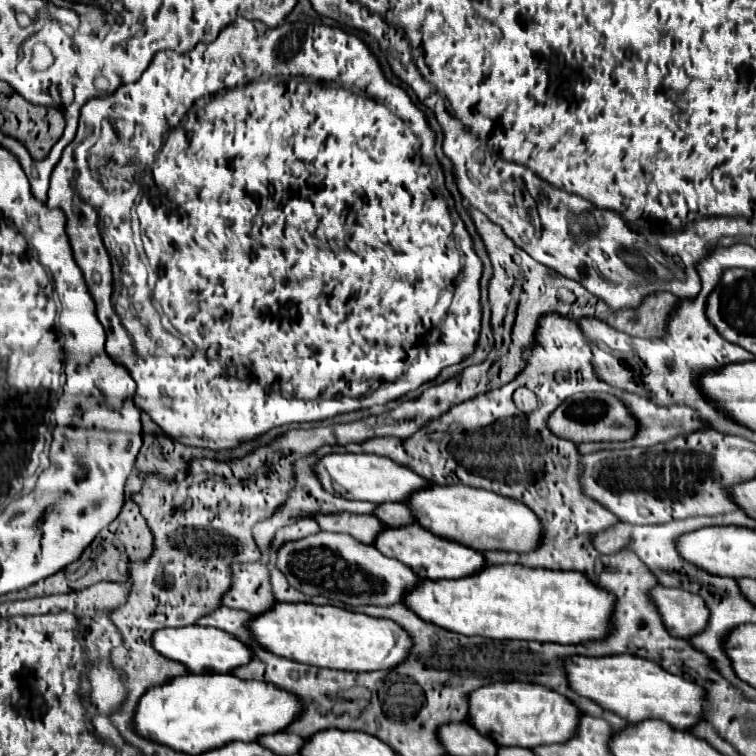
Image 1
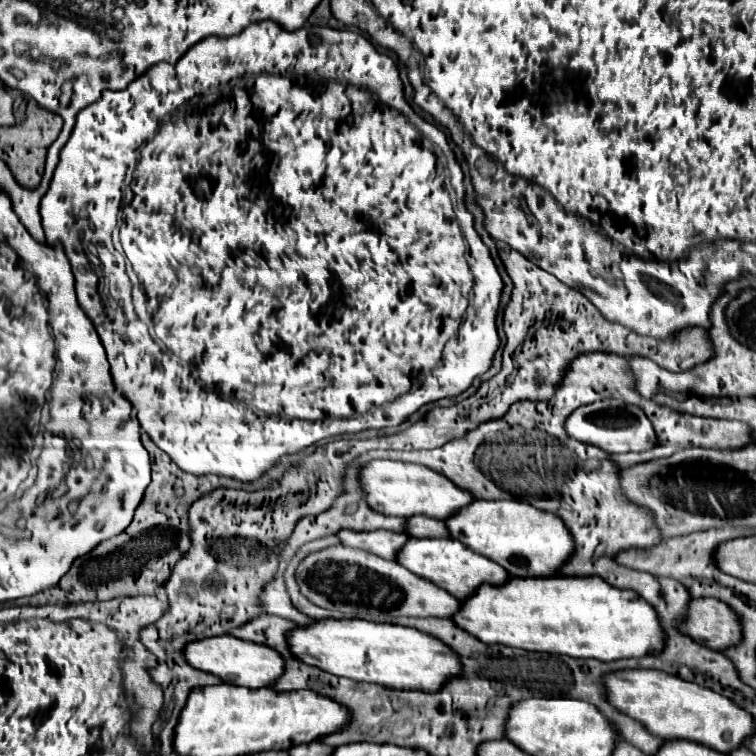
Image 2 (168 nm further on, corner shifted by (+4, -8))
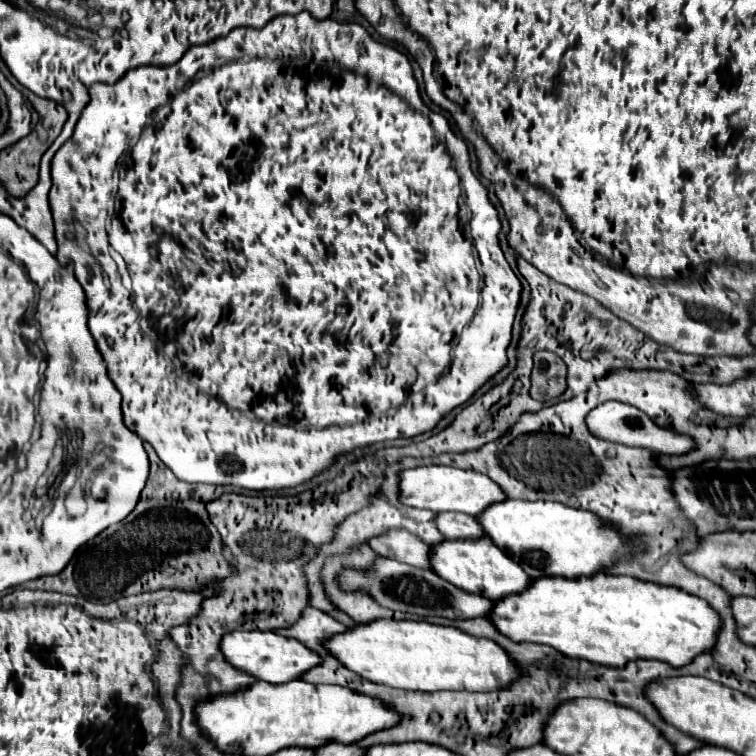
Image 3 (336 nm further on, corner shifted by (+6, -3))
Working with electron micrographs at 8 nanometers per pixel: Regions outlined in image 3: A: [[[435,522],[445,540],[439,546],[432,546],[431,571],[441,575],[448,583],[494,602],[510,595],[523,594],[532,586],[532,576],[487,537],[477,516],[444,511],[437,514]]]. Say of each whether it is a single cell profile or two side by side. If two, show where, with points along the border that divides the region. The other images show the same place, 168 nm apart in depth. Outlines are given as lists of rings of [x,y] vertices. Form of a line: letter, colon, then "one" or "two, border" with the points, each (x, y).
A: two, border (486, 537), (465, 538), (445, 540)

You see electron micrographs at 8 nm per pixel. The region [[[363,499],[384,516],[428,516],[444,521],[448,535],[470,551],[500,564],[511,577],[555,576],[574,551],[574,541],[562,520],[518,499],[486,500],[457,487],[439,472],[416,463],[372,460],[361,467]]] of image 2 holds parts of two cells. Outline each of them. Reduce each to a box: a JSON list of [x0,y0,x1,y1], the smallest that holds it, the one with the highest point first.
[[359,460,476,521],[444,498,574,577]]

